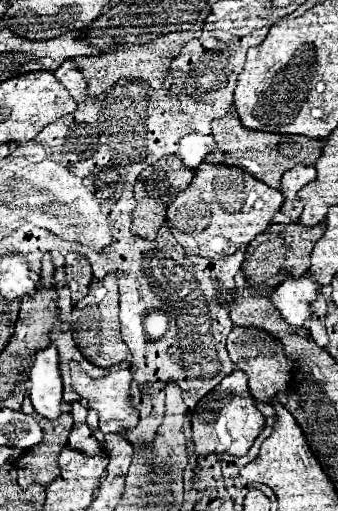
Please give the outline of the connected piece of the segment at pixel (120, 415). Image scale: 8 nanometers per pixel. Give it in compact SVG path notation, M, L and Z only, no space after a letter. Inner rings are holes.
M71 361L71 387L73 387L73 391L77 391L81 395L81 399L87 403L87 407L91 407L99 413L99 429L103 433L117 433L119 429L129 429L129 427L137 425L139 413L129 405L129 383L131 383L129 369L117 369L105 377L93 379L83 371L83 367L77 361Z

